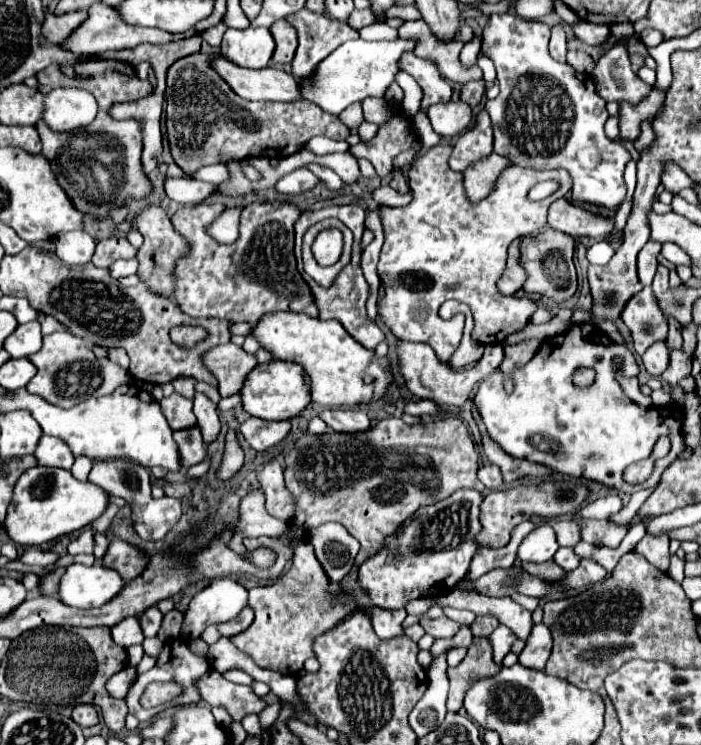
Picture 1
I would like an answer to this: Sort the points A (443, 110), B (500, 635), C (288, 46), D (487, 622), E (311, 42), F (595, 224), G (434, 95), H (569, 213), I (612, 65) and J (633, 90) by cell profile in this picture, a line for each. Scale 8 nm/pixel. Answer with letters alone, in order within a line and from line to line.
A
B
C
D
E
F H
G
I J

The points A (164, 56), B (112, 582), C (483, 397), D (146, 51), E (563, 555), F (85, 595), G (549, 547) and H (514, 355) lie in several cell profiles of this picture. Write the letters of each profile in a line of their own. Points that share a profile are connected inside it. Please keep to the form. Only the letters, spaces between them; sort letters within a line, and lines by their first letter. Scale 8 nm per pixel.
A D
B F
C
E
G
H

